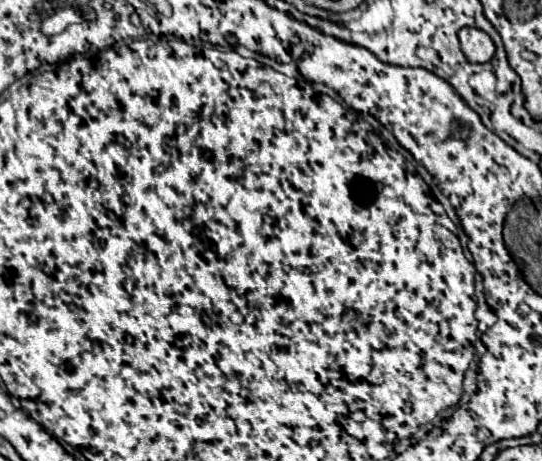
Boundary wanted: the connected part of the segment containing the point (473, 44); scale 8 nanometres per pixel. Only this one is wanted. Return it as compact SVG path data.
M463 27L459 33L461 51L469 63L485 63L493 57L495 45L487 33L475 27Z

